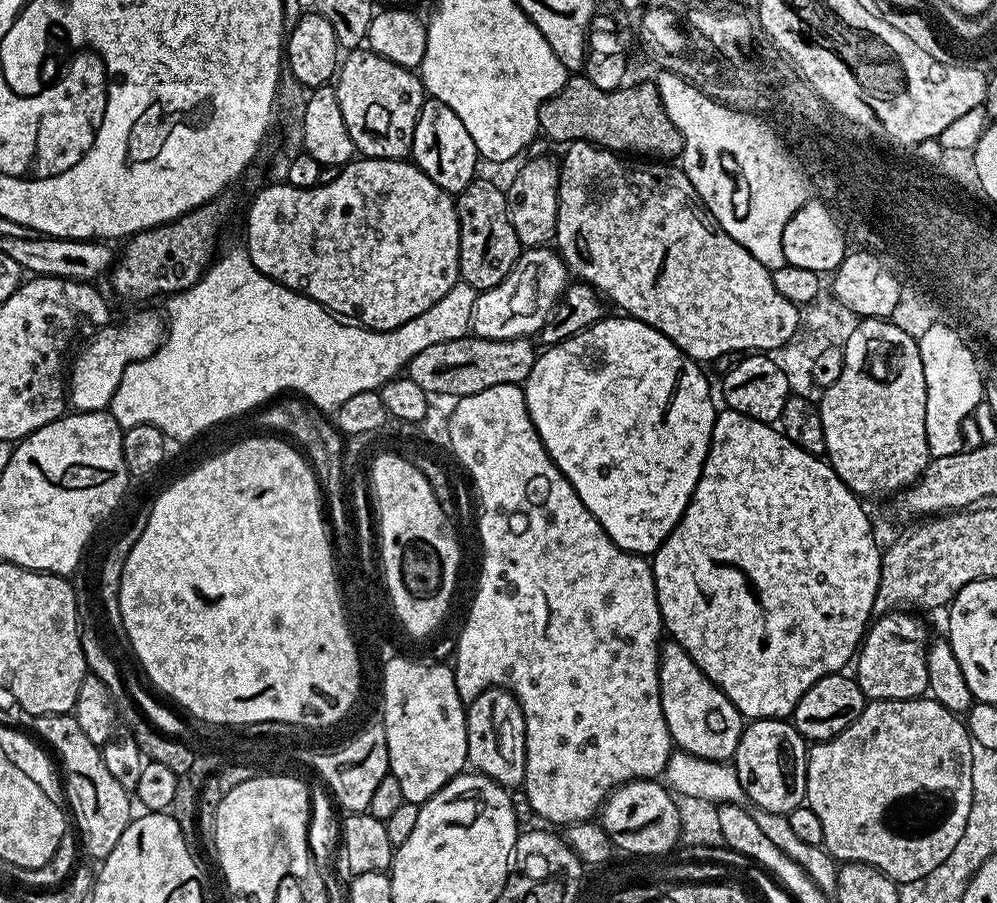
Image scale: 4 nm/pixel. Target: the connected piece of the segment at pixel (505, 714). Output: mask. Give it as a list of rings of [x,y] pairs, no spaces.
[[[487,688],[478,698],[469,701],[467,718],[467,756],[469,765],[484,776],[507,788],[521,785],[525,776],[525,716],[516,696],[506,688]]]

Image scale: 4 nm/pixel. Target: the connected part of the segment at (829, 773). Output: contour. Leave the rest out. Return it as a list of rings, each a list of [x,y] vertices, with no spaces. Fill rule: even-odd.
[[[917,698],[915,700],[868,700],[862,714],[846,730],[842,730],[834,738],[813,743],[808,750],[808,795],[807,807],[818,814],[822,822],[822,845],[837,862],[864,863],[882,871],[889,879],[901,885],[914,882],[914,878],[926,878],[930,870],[942,866],[946,858],[950,858],[950,850],[958,846],[958,838],[962,838],[962,830],[966,830],[966,818],[970,818],[970,802],[972,787],[970,786],[970,746],[973,739],[968,734],[965,721],[957,713],[946,710],[937,700]]]

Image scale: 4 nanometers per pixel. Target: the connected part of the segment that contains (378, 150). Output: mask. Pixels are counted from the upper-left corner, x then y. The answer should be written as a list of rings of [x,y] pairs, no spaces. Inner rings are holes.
[[[352,50],[339,61],[334,87],[338,106],[342,106],[342,118],[346,118],[346,130],[350,130],[350,138],[361,157],[402,160],[411,153],[414,126],[418,122],[420,107],[426,99],[424,86],[413,69],[398,66],[371,50]]]

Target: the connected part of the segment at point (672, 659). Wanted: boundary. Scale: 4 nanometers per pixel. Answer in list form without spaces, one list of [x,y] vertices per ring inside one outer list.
[[[675,642],[665,643],[660,649],[660,701],[668,732],[679,751],[689,752],[700,760],[728,762],[735,757],[746,727],[745,717],[721,688],[702,674],[681,644]]]

